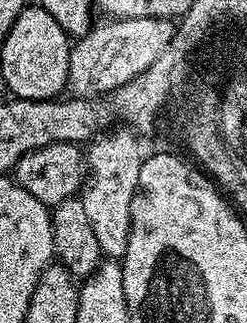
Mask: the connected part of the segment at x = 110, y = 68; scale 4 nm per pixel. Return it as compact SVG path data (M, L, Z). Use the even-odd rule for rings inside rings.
M141 17L140 19L110 19L107 25L95 24L89 33L73 42L68 61L66 89L73 97L101 97L114 92L124 83L136 79L172 43L175 22L168 17Z

